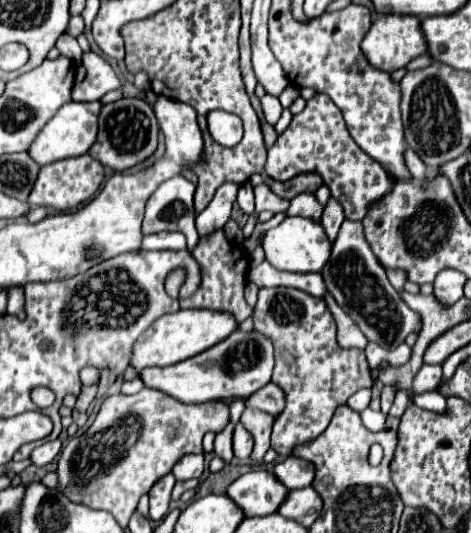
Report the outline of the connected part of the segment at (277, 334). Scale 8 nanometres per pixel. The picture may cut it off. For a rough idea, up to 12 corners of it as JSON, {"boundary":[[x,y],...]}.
{"boundary":[[260,288],[254,330],[274,342],[290,456],[372,384],[364,350],[336,342],[322,298]]}

